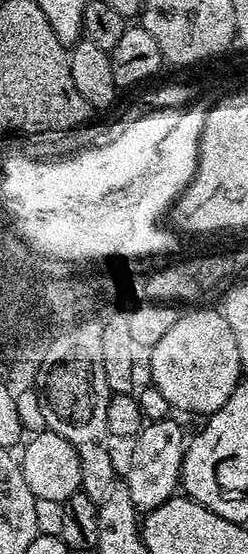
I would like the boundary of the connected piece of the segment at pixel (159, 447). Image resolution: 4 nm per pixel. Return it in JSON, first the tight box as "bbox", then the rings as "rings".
{"bbox":[125,417,186,513],"rings":[[[168,417],[159,421],[148,422],[132,442],[133,449],[129,457],[125,484],[131,494],[131,501],[138,512],[146,513],[161,506],[167,498],[174,496],[180,482],[181,461],[185,454],[186,438],[183,429]]]}

